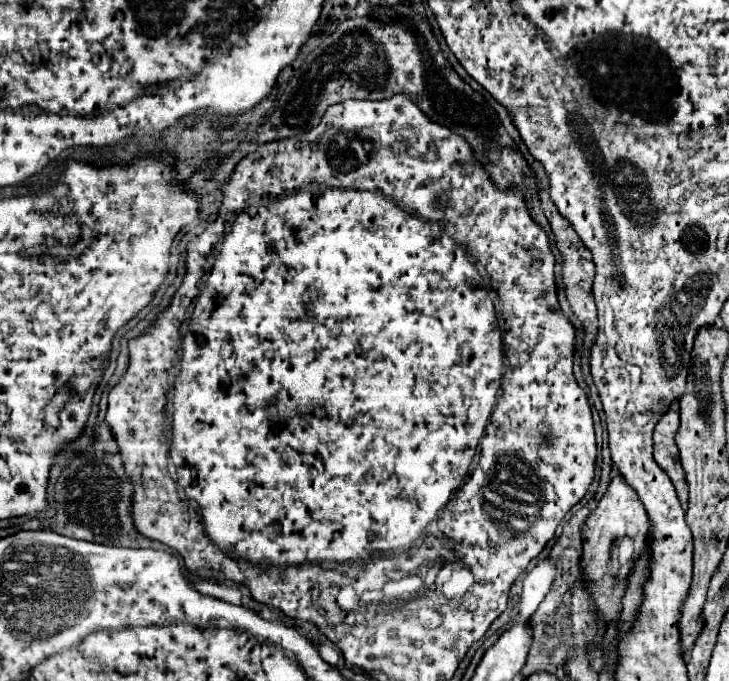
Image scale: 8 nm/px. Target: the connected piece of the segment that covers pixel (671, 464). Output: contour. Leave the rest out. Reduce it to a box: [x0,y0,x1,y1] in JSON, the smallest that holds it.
[654,404,688,508]

